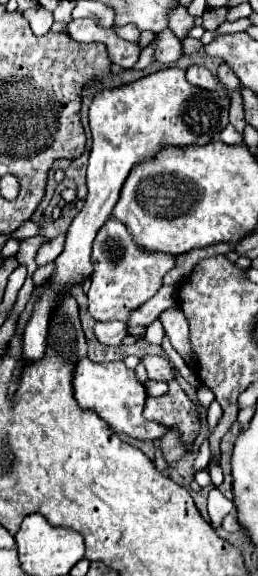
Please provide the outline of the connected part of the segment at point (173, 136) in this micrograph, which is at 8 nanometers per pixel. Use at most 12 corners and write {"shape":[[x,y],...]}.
{"shape":[[160,69],[90,105],[88,197],[24,329],[44,355],[62,289],[92,273],[96,231],[136,163],[206,145],[230,97]]}

